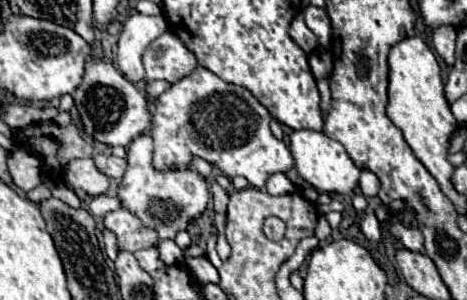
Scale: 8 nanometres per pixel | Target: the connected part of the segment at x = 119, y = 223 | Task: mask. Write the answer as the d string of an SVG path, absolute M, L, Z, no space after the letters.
M125 209L109 211L103 225L117 237L117 247L121 251L133 253L137 249L151 247L157 241L157 235L153 235L153 231L145 231L145 227L141 227L141 223L137 223L137 219L133 219L133 215L129 215Z

